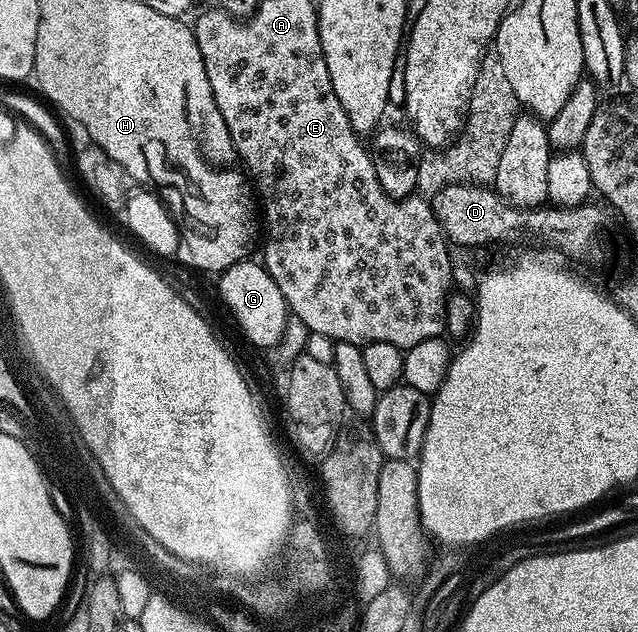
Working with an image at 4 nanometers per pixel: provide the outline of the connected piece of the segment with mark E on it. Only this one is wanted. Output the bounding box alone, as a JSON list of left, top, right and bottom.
[211,47,454,351]

